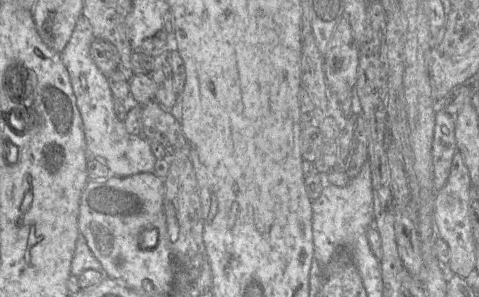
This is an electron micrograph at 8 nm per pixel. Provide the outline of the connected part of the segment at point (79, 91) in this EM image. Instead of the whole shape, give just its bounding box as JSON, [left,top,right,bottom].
[61,16,156,177]

